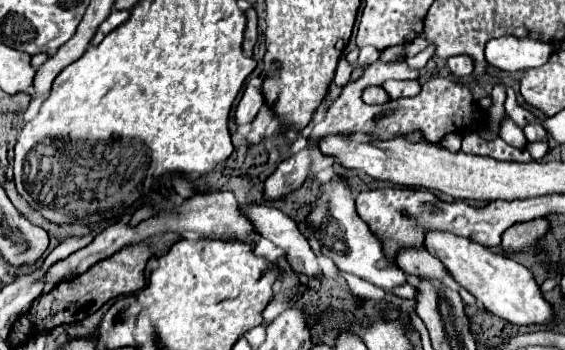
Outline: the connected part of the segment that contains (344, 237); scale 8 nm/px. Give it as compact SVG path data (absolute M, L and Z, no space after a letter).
M330 179L320 187L322 195L318 199L318 207L308 215L308 223L314 227L314 237L322 245L322 253L330 257L340 271L348 271L352 275L358 275L370 283L374 283L380 289L392 289L396 285L406 283L406 275L402 269L392 269L392 263L388 261L382 243L378 237L372 235L368 225L358 217L354 207L354 197L350 187L344 179Z

